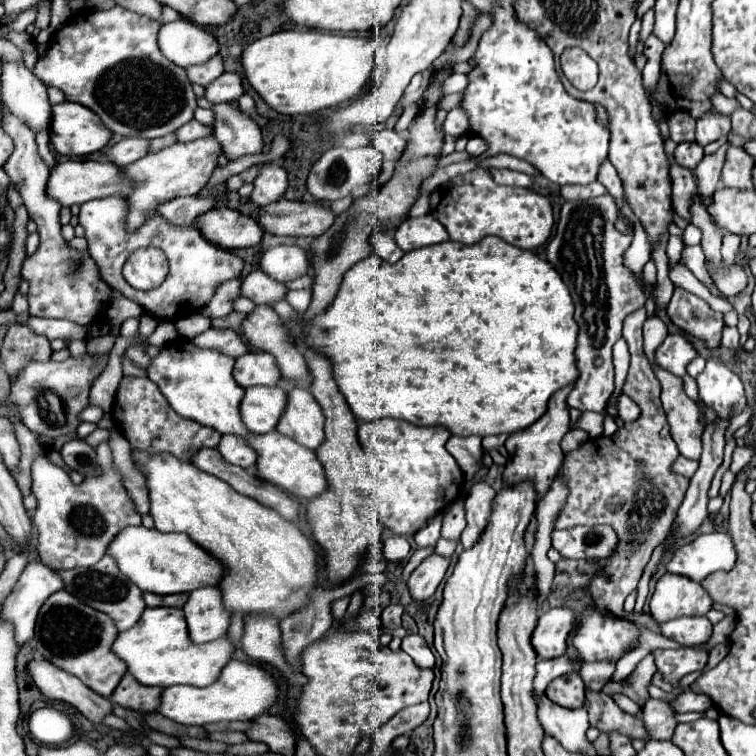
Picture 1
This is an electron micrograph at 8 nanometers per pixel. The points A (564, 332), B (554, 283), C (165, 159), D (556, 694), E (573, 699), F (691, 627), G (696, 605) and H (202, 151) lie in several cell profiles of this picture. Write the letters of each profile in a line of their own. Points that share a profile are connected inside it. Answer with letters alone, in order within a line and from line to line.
A B
C H
D E
F
G

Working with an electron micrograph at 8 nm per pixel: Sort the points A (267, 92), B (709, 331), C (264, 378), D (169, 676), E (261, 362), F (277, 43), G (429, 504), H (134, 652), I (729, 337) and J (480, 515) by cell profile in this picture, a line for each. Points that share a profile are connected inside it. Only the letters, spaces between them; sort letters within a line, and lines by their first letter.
A F
B
C E
D H
G
I
J

